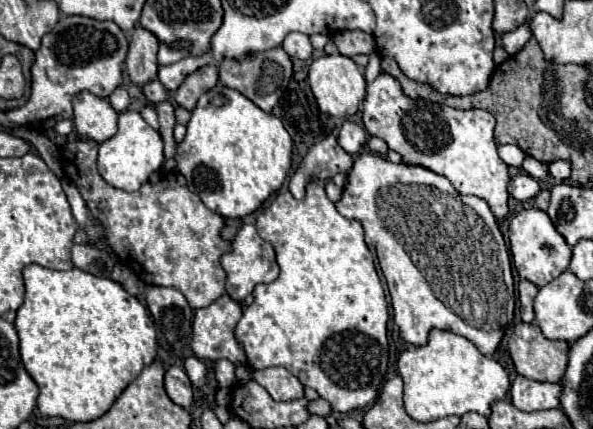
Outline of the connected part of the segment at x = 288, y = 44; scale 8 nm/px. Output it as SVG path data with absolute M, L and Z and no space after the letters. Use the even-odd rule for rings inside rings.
M289 33L281 45L287 55L291 55L293 59L309 59L311 53L313 53L313 47L311 47L311 39L309 35L303 35L303 33Z

